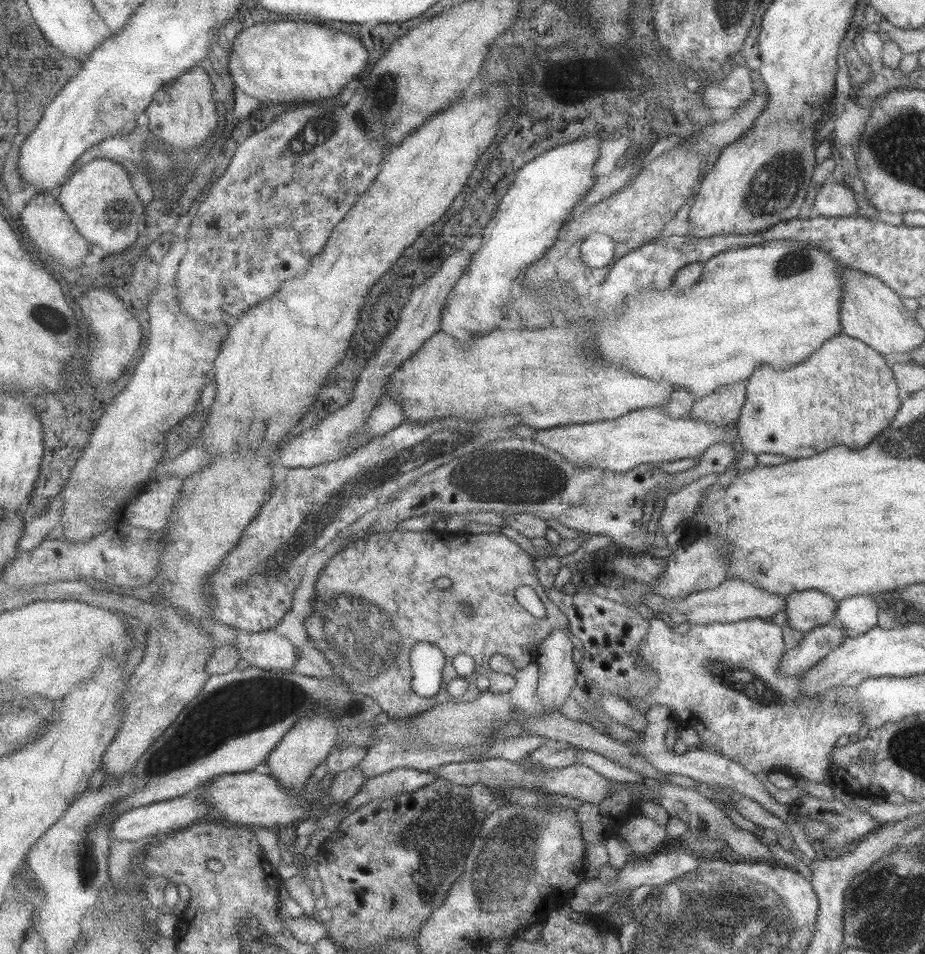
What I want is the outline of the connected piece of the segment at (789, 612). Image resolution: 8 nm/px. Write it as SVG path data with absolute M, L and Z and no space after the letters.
M803 590L784 596L786 626L802 634L831 621L836 601L818 590Z

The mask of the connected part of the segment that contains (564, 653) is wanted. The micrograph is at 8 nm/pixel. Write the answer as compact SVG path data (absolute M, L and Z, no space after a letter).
M556 628L550 632L549 638L540 645L539 658L537 659L541 673L538 697L547 707L553 707L553 709L561 709L561 706L571 697L573 686L578 685L579 668L573 660L575 646L573 646L569 635L573 635L570 628Z

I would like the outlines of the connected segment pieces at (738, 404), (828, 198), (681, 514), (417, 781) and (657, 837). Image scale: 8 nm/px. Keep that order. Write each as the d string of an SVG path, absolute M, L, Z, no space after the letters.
M745 382L720 386L709 396L697 397L684 418L713 424L735 422L744 403Z
M837 182L834 186L821 185L815 196L814 206L824 217L847 217L857 214L853 192L842 182Z
M716 473L706 474L686 485L679 491L671 492L664 500L664 507L659 516L654 518L651 524L652 530L659 528L664 536L677 527L681 522L685 522L693 511L697 508L700 498L712 484L717 483Z
M397 768L395 771L369 779L369 782L343 806L350 814L371 804L371 801L375 802L378 798L391 798L398 794L413 792L437 779L431 772L419 771L419 768Z
M633 814L618 828L618 835L628 844L633 857L649 857L661 849L668 838L665 825L657 824L655 820Z

